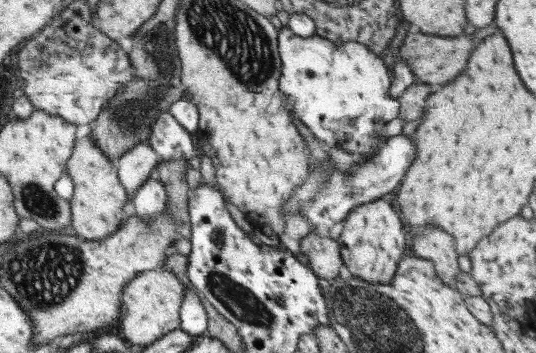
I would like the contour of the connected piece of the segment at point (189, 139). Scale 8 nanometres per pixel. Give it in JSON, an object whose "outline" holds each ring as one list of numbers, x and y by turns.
{"outline":[[156,112,156,120,152,120,148,144,159,159,188,162,192,156,201,156,193,135,186,132,169,112]]}

